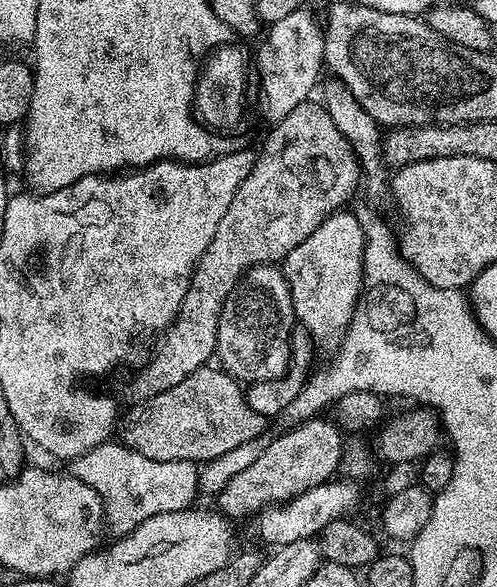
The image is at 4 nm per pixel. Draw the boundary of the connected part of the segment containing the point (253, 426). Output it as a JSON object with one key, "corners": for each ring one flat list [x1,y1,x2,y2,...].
{"corners":[[219,366,194,370,178,386,150,396,135,410,125,420,123,417,119,439,130,450,154,458,154,462,207,462,236,450,244,442,263,437,266,432,266,418,250,410,241,381]]}

